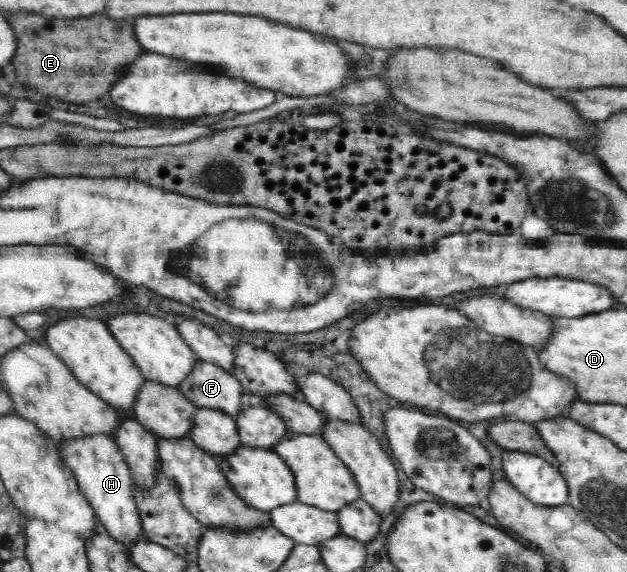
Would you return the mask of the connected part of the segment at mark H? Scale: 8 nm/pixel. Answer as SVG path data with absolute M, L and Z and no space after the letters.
M88 435L82 439L70 439L56 445L62 462L78 480L82 496L94 508L97 519L106 528L110 536L123 543L127 548L138 541L143 532L142 521L133 494L133 481L130 468L124 455L120 453L115 438L111 435Z

